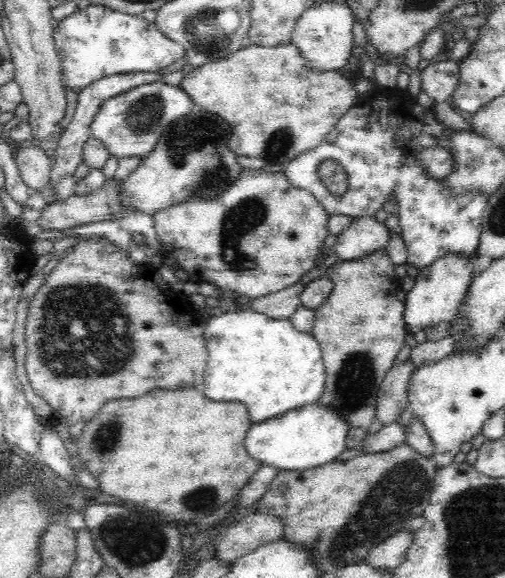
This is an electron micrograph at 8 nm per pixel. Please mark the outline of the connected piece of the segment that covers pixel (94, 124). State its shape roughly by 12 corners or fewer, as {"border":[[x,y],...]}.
{"border":[[157,79],[102,101],[90,134],[142,160],[192,99]]}

